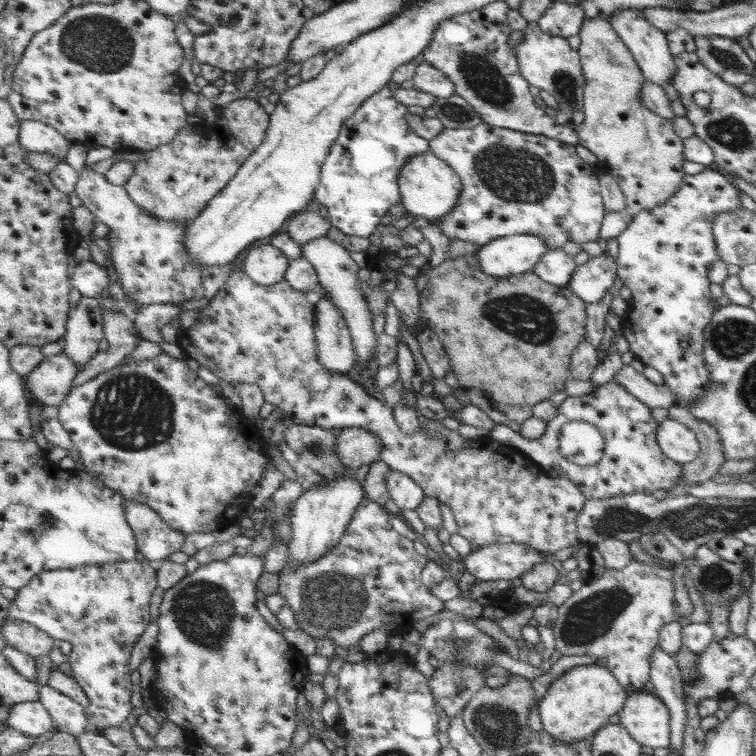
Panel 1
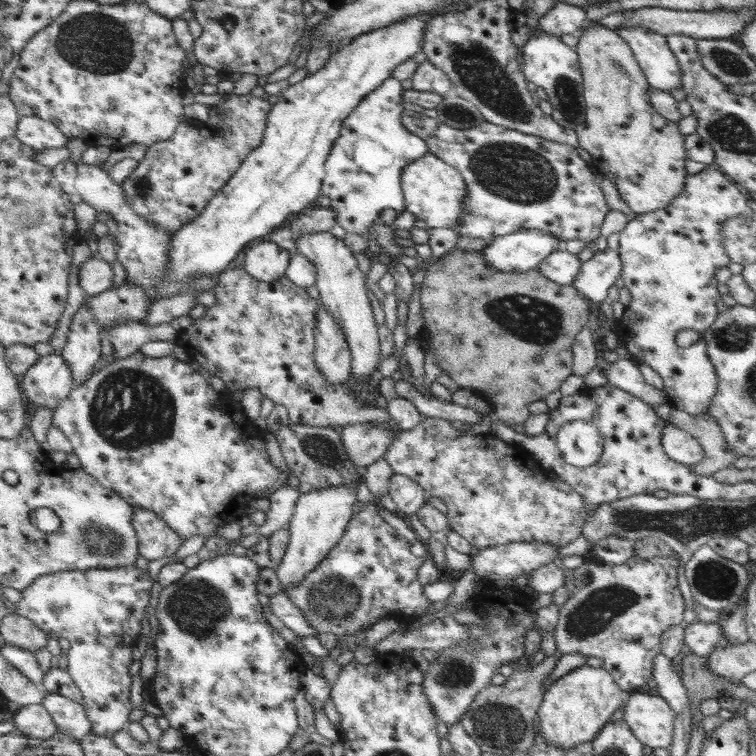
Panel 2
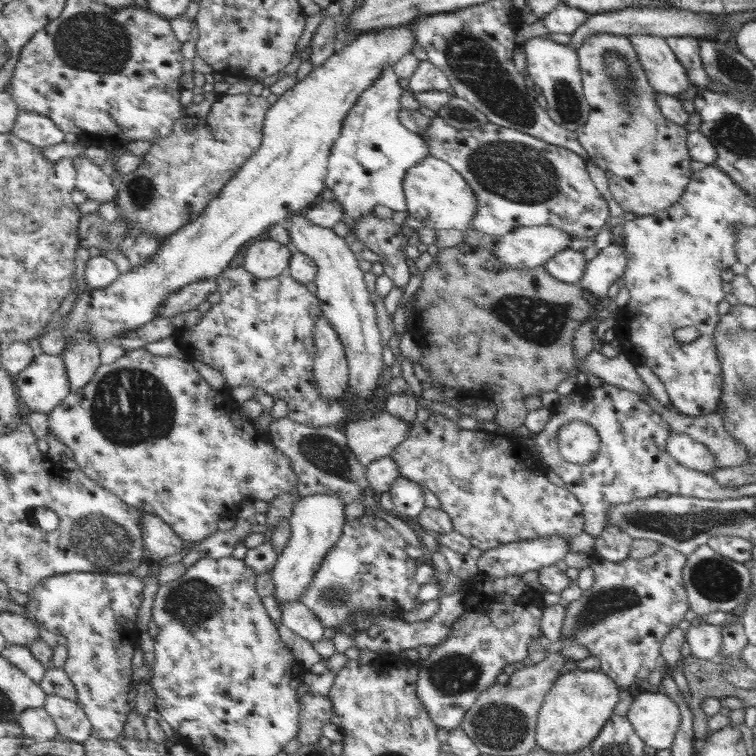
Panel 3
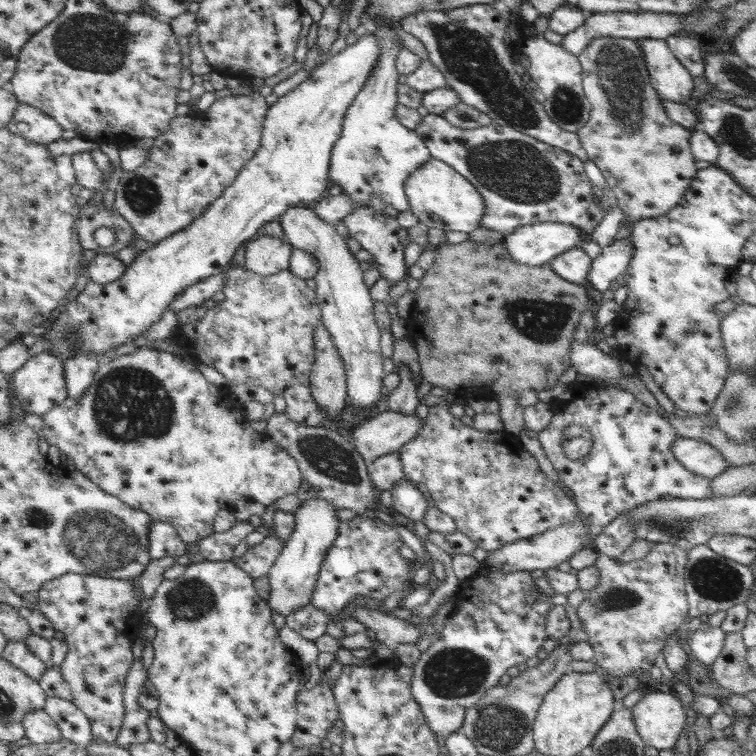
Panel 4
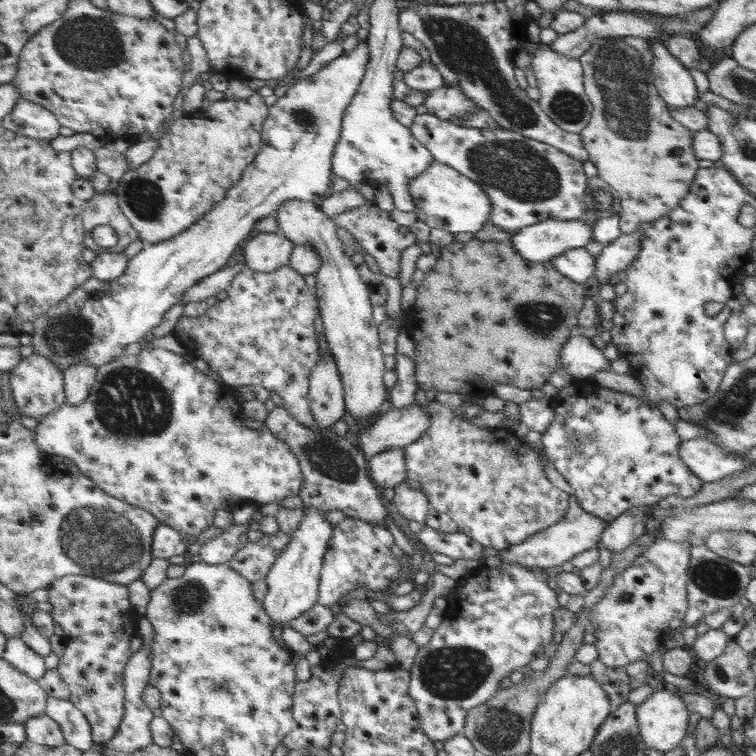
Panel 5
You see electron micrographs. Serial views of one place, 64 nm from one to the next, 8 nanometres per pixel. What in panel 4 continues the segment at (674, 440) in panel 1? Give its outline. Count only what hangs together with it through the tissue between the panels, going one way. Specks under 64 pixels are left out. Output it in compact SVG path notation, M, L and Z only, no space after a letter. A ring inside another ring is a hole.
M677 436L677 440L671 446L671 452L685 470L693 472L695 476L707 482L717 478L721 472L727 472L729 468L733 468L727 464L727 458L715 446L703 440L689 440L689 438Z

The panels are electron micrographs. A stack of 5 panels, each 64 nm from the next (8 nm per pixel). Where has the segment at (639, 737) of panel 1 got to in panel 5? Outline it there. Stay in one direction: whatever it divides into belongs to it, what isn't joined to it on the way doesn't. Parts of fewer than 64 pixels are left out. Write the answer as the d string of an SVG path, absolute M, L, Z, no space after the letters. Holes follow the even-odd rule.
M657 690L635 708L641 740L647 748L669 752L687 736L691 712L671 690Z

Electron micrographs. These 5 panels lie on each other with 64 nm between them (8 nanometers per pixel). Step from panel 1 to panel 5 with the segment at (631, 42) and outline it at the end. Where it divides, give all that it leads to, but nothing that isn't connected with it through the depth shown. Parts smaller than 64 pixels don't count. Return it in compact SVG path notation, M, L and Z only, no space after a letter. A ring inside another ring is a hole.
M651 40L653 44L653 84L657 88L659 98L667 104L667 108L673 110L685 110L685 108L693 108L693 104L697 102L697 90L695 84L687 72L685 66L681 66L681 62L677 58L673 58L667 48L665 48L665 40Z

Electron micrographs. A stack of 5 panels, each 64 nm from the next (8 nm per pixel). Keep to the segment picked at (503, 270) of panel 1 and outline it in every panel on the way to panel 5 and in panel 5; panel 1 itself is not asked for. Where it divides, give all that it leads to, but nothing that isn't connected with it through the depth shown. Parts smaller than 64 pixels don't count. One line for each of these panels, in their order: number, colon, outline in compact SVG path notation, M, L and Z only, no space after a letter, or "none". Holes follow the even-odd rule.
2: M523 228L519 232L493 238L483 250L485 260L501 272L535 270L551 252L561 250L563 242L547 230Z
3: M549 224L547 226L521 226L511 234L499 236L493 252L501 258L501 262L505 262L513 268L535 268L535 266L543 266L555 254L567 250L573 240L575 238L569 232L565 232L557 226L549 226Z
4: M543 222L517 228L513 234L503 238L503 244L519 264L541 266L549 264L555 256L577 248L585 234L587 232L575 224Z
5: M545 220L515 232L511 246L531 262L553 260L559 254L585 248L593 240L593 222L587 220Z

